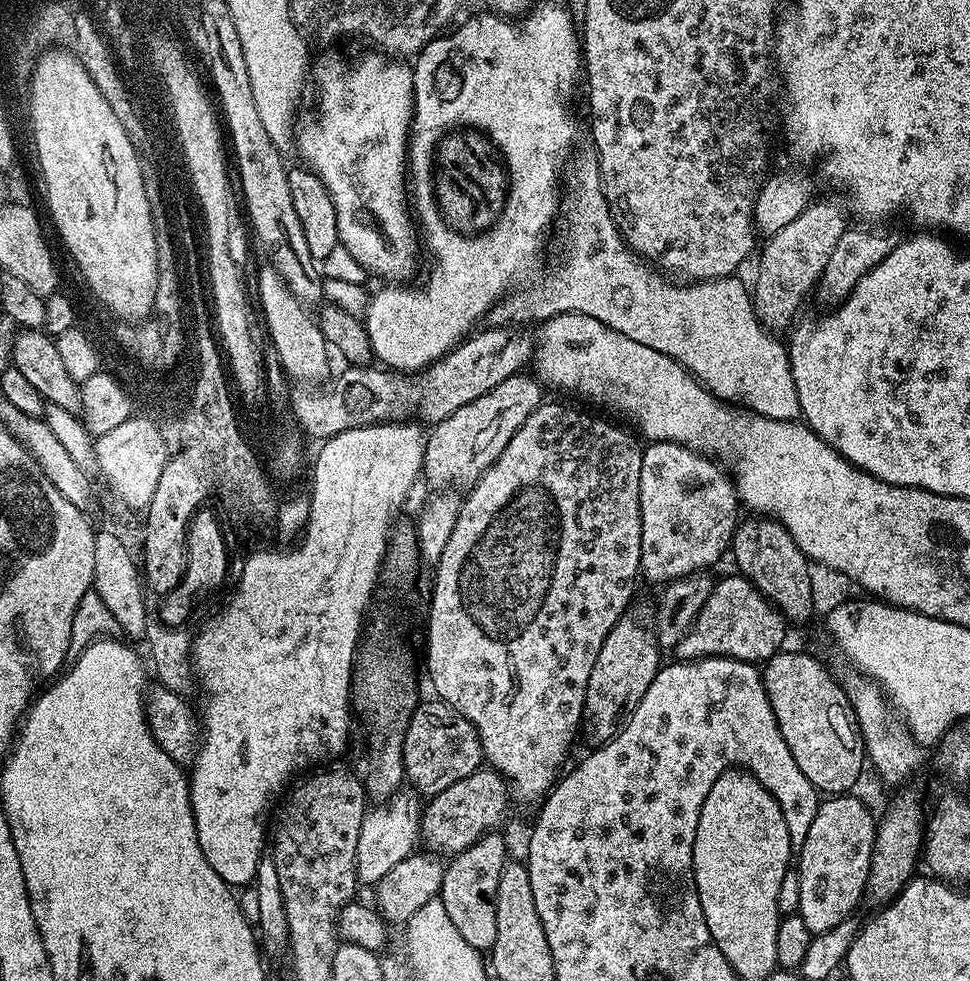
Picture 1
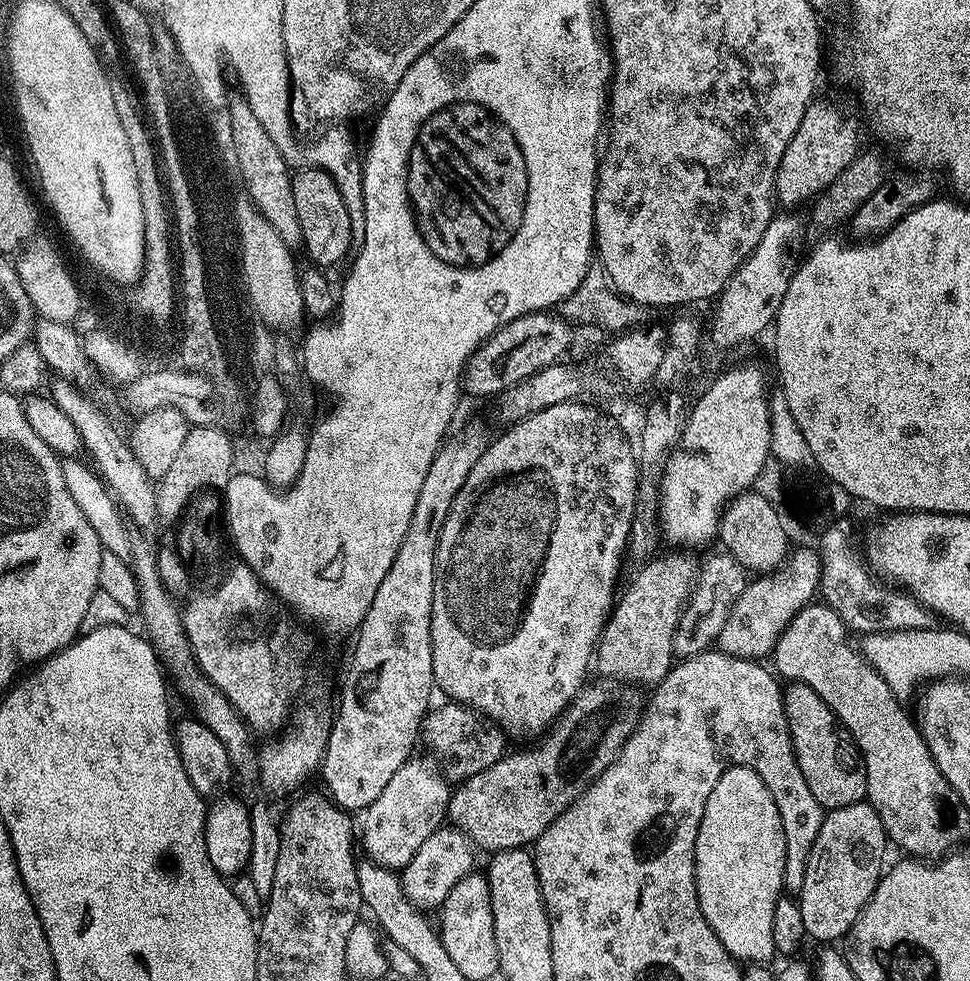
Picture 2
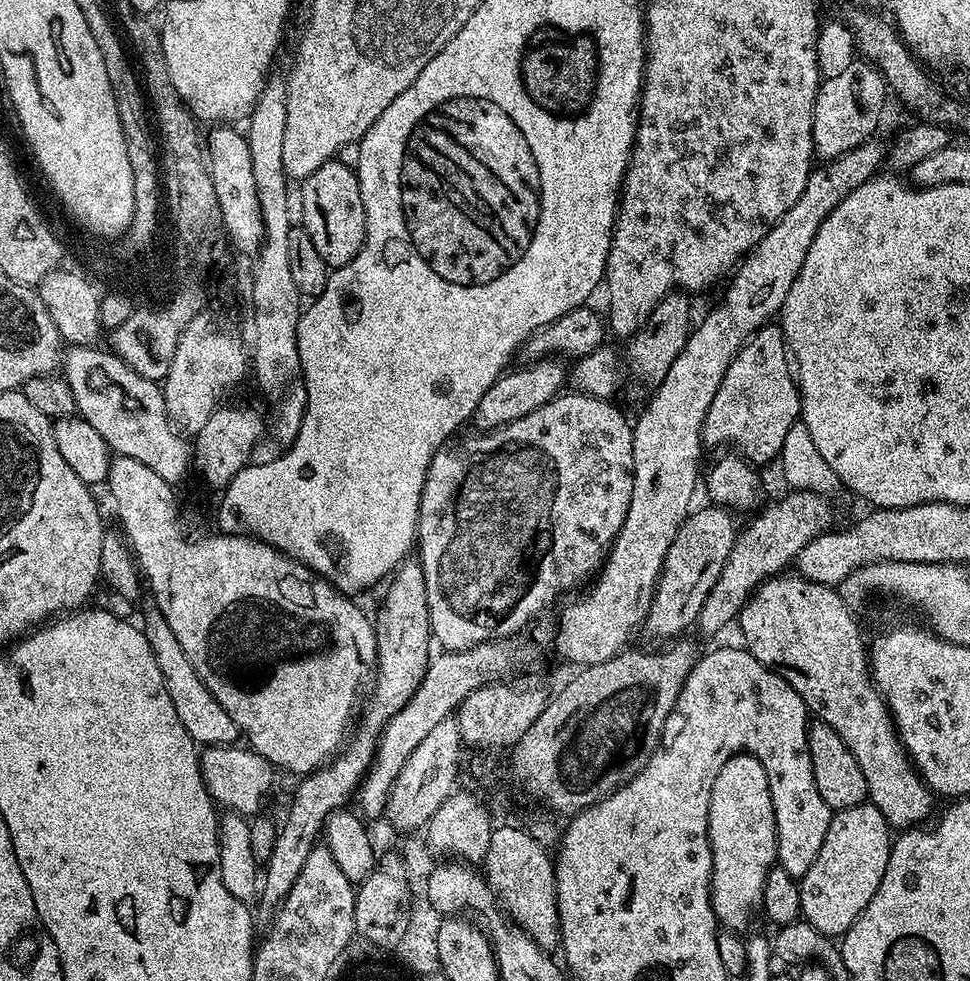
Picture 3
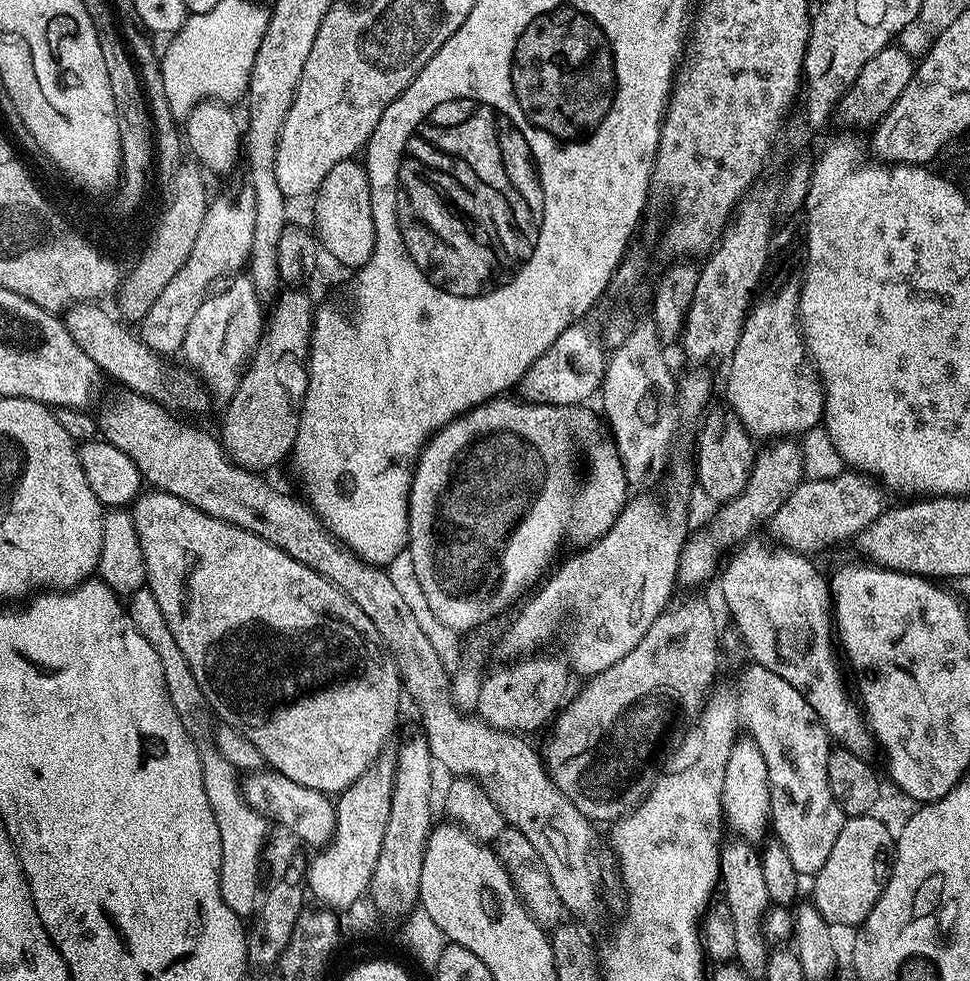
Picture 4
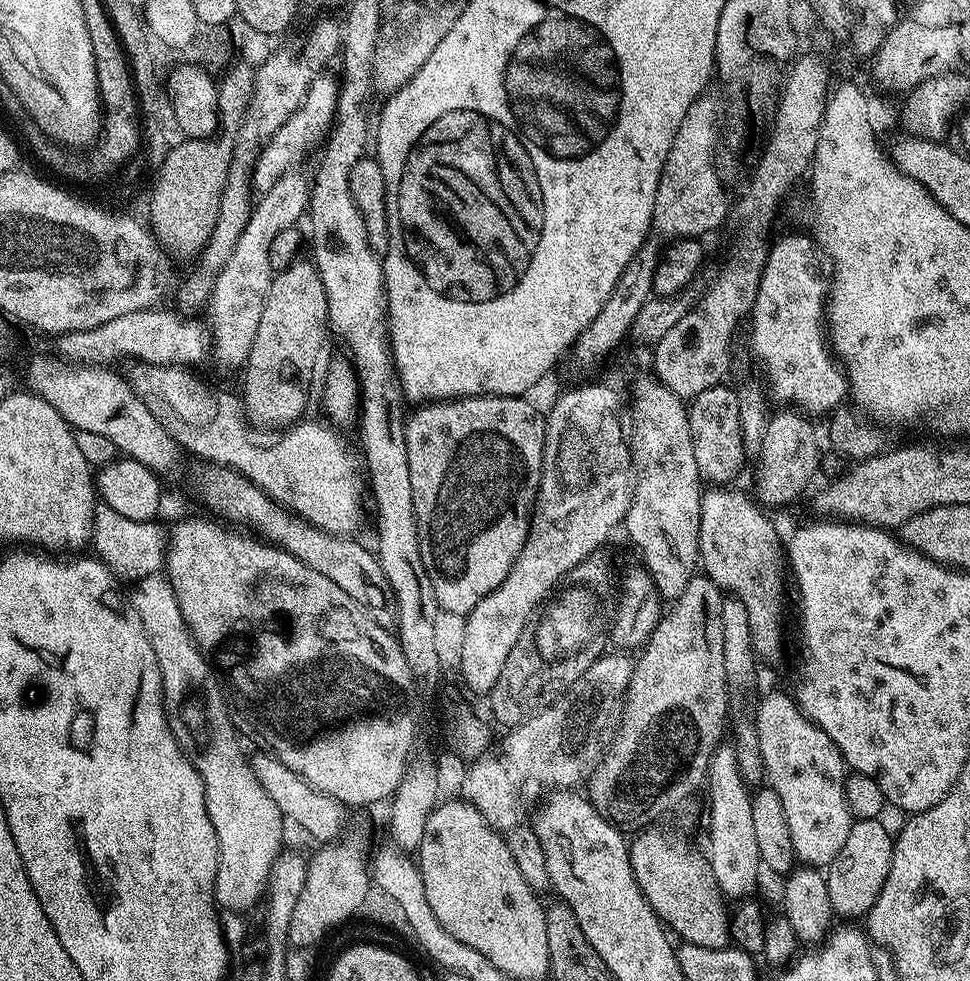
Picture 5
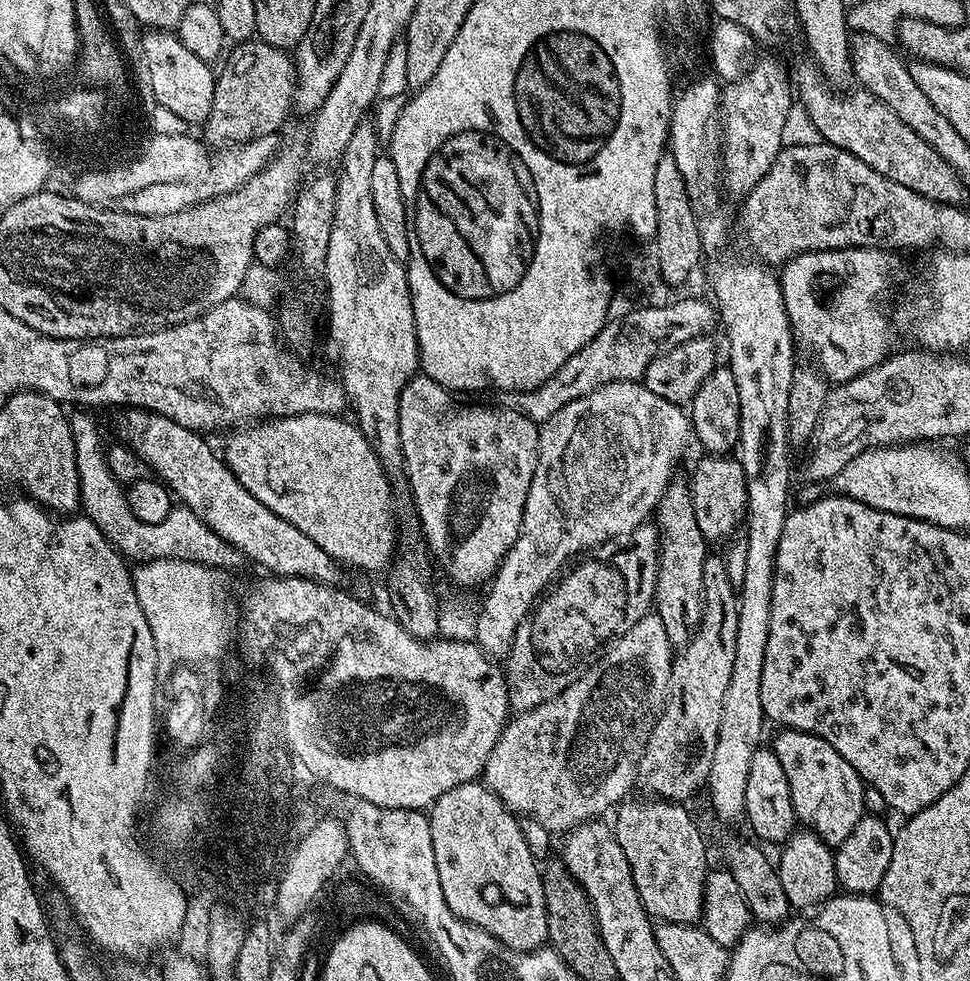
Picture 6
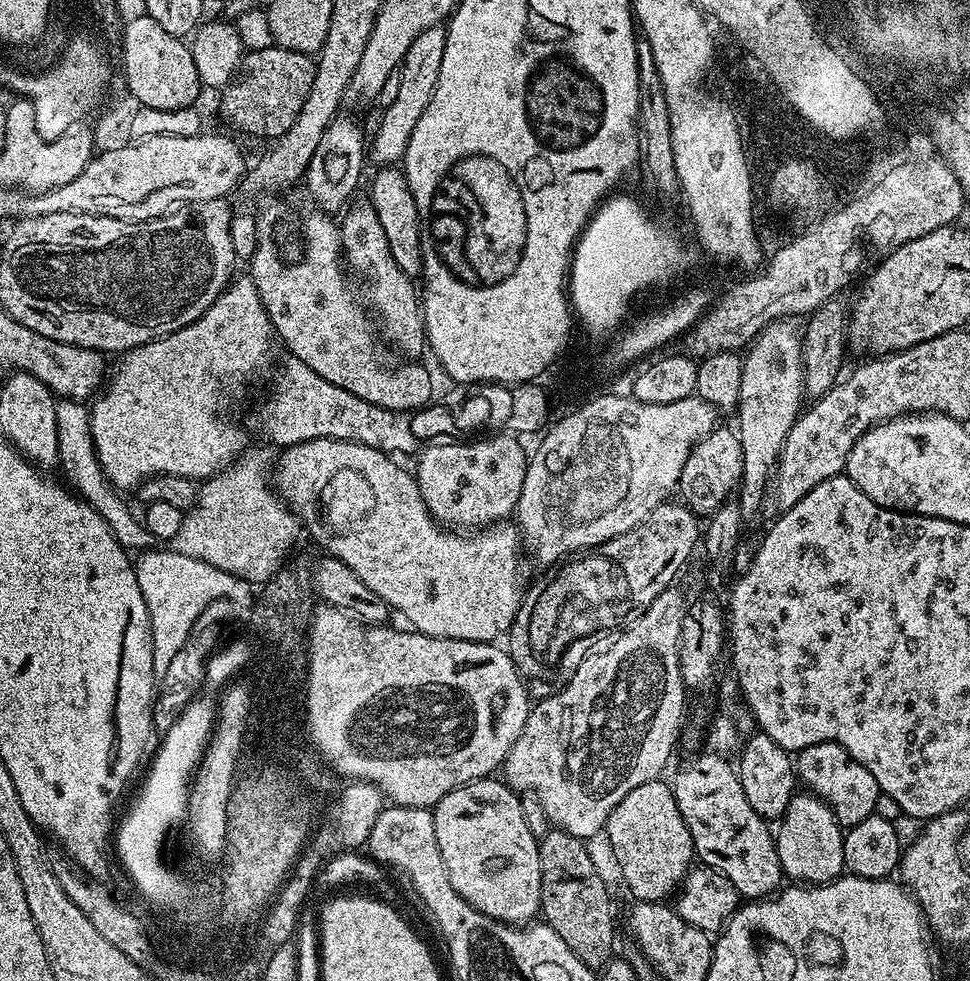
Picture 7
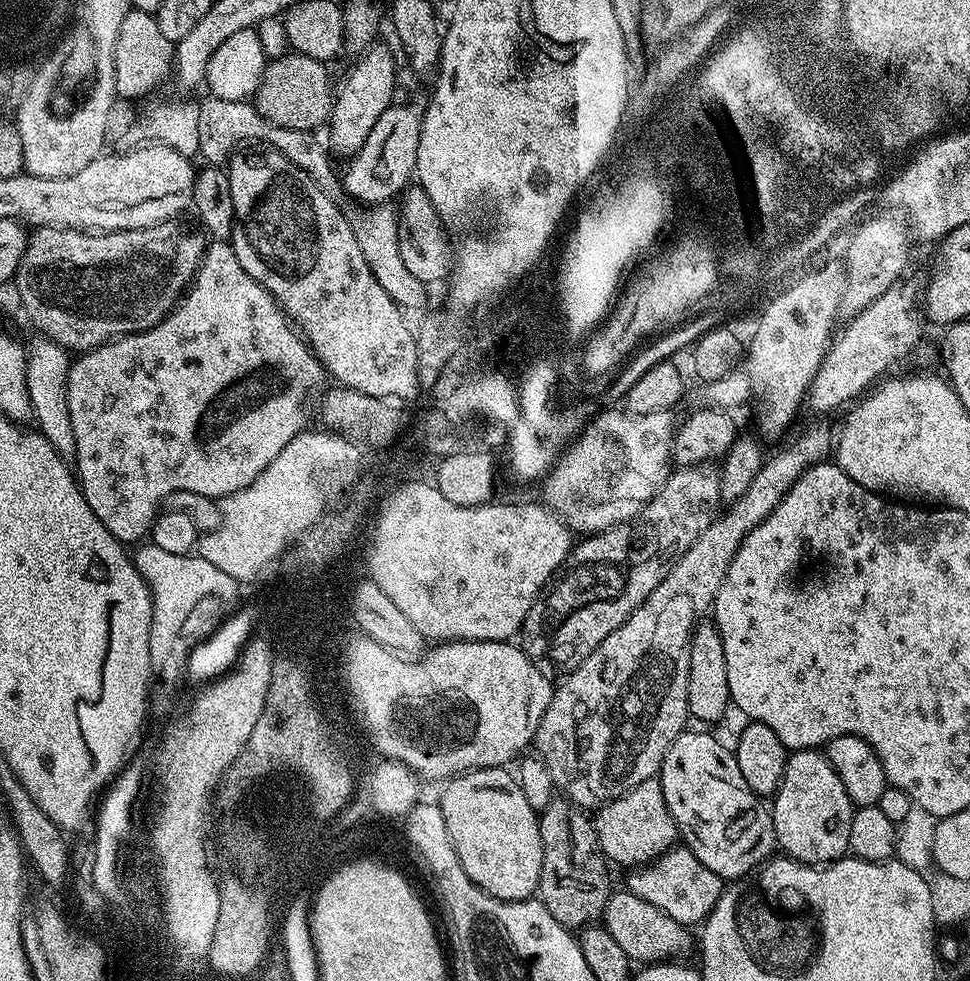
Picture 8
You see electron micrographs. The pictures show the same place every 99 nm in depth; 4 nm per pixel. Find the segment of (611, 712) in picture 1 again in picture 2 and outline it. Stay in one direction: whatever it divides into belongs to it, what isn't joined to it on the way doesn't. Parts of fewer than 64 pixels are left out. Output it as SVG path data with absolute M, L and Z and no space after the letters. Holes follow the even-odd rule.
M688 550L668 551L672 552L661 551L641 563L628 589L619 593L594 653L605 677L633 686L655 686L672 668L676 627L696 581L698 560Z

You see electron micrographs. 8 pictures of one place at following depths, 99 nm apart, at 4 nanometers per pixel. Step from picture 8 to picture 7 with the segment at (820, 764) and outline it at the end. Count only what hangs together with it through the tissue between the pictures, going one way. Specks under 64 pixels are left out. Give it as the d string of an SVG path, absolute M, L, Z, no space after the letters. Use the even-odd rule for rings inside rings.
M804 790L793 795L774 828L776 853L781 873L789 881L804 886L828 884L845 875L844 867L845 829L836 820L825 800L819 800L811 792ZM801 795L801 796L800 796Z

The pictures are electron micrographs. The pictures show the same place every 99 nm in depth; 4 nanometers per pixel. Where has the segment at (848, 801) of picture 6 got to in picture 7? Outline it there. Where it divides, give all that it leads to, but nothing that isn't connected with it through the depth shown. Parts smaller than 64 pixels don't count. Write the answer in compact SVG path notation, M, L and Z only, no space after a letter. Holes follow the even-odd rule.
M815 744L803 748L795 757L794 767L799 780L807 791L825 800L836 820L845 829L850 829L862 818L873 815L878 798L882 795L878 782L874 782L874 774L862 766L862 762L854 762L850 754L837 744Z

